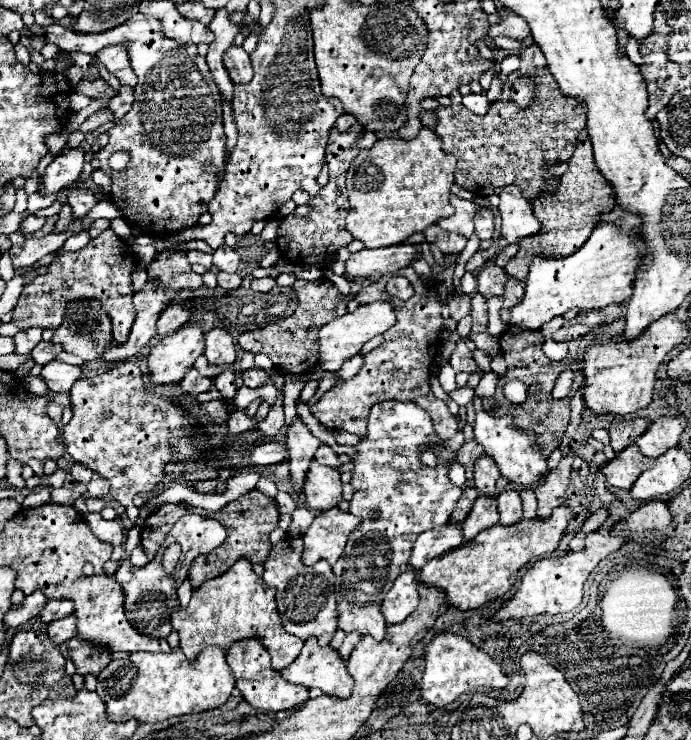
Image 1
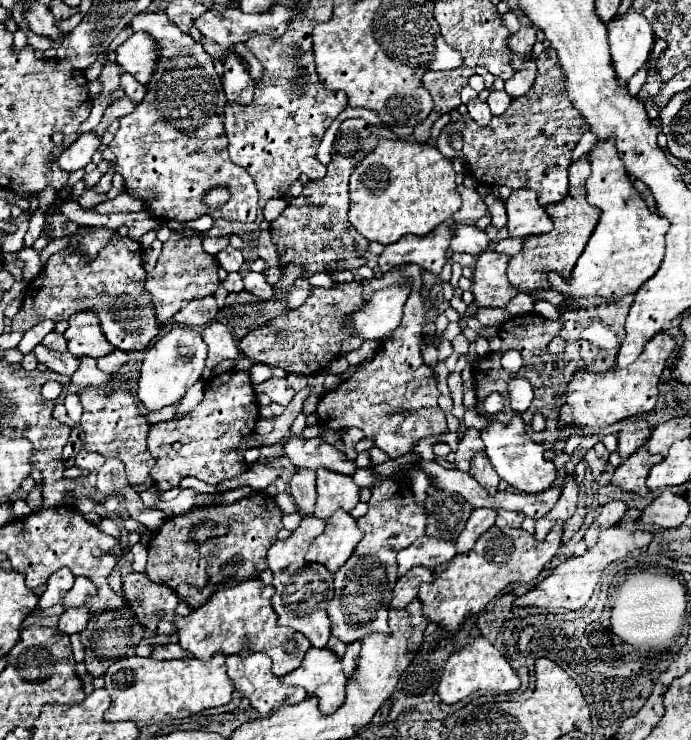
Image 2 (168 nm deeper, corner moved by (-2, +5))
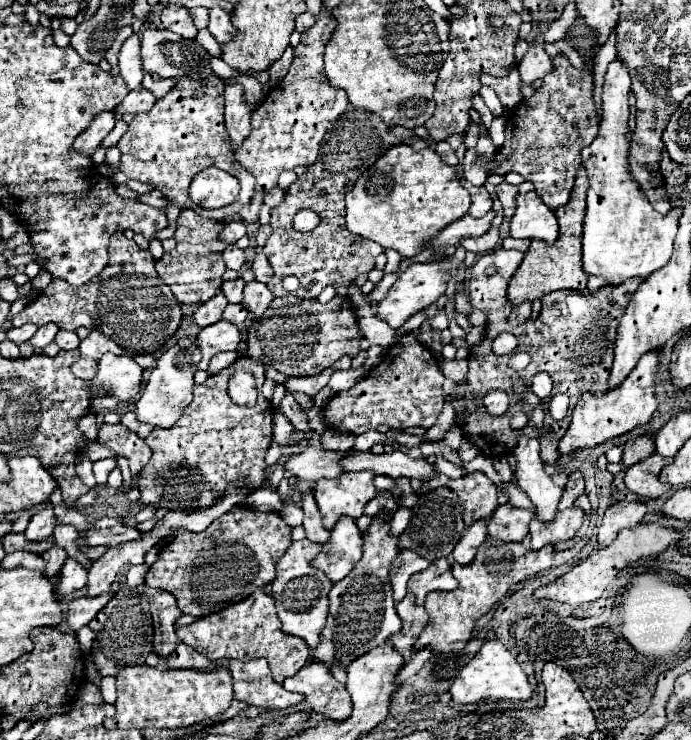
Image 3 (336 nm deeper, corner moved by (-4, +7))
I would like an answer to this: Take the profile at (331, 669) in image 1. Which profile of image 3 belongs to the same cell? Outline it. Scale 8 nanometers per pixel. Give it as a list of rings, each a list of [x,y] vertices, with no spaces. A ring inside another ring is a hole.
[[[310,661],[282,685],[288,691],[304,693],[312,711],[322,713],[326,719],[344,721],[350,717],[350,693],[342,683],[334,679],[332,671],[324,663]]]

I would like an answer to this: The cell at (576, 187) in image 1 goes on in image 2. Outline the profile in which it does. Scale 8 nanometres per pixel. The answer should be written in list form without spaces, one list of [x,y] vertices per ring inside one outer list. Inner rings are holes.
[[[582,155],[578,161],[574,161],[570,165],[570,191],[566,195],[566,199],[544,207],[546,213],[550,215],[550,219],[554,221],[554,229],[546,235],[526,237],[522,251],[510,259],[508,279],[518,291],[532,293],[532,291],[540,291],[540,289],[550,289],[550,283],[548,283],[550,271],[562,275],[562,279],[570,279],[572,269],[574,269],[580,253],[584,251],[588,237],[592,235],[592,229],[598,221],[598,209],[588,205],[588,201],[586,201],[584,185],[586,185],[588,177],[590,177],[590,159],[588,159],[588,155]]]

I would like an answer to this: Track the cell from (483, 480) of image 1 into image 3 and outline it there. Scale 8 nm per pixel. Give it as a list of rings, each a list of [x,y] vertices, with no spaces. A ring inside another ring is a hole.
[[[482,471],[468,473],[460,479],[448,479],[442,485],[450,487],[458,493],[458,497],[464,505],[466,525],[472,525],[476,519],[490,517],[494,513],[494,509],[498,507],[498,499],[496,499],[498,487]]]

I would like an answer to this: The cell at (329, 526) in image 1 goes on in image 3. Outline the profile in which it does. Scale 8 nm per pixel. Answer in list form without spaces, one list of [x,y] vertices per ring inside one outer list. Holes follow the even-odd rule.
[[[340,517],[332,529],[328,543],[312,559],[312,565],[322,569],[332,583],[344,579],[356,561],[362,557],[362,533],[354,519]]]

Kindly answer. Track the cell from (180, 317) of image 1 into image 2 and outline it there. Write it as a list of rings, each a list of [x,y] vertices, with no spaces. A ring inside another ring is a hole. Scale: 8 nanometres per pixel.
[[[206,297],[206,299],[190,301],[188,307],[184,307],[182,311],[178,311],[178,315],[174,315],[174,321],[180,325],[188,325],[188,327],[202,327],[214,321],[216,315],[218,315],[216,299]]]

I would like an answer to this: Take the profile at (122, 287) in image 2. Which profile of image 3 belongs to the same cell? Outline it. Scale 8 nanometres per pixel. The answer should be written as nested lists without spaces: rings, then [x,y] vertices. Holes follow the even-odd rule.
[[[117,231],[110,239],[108,257],[110,262],[102,273],[80,287],[52,279],[52,283],[12,319],[12,325],[20,327],[24,323],[34,323],[40,327],[54,321],[60,329],[72,331],[80,325],[90,329],[92,323],[100,319],[102,331],[110,335],[124,351],[134,355],[158,351],[180,325],[180,305],[176,303],[168,285],[160,281],[150,251],[140,249],[134,241],[128,241],[123,231]]]

